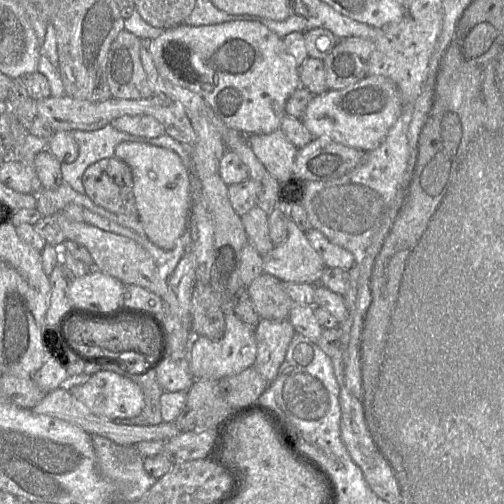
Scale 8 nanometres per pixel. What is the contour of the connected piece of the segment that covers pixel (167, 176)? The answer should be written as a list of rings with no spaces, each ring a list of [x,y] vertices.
[[[122,142],[115,148],[115,156],[124,161],[132,171],[133,194],[146,237],[163,250],[172,249],[179,237],[187,231],[191,205],[191,173],[180,156],[169,149],[141,142]]]

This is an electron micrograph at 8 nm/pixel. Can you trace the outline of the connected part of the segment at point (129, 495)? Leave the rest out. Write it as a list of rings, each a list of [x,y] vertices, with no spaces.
[[[91,435],[99,472],[117,487],[117,502],[130,502],[140,499],[155,483],[143,466],[139,456],[128,463],[122,463],[115,456],[117,444],[106,437]]]

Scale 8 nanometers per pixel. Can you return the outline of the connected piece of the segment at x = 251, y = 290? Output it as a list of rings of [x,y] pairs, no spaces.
[[[263,272],[247,287],[247,291],[261,319],[288,319],[294,302],[284,290],[282,281]]]

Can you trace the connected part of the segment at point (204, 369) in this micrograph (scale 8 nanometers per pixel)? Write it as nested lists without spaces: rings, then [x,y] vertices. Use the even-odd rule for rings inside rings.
[[[235,313],[225,315],[225,331],[221,339],[212,341],[194,336],[188,349],[189,369],[195,380],[222,378],[236,375],[254,365],[257,355],[255,328],[243,323]]]

